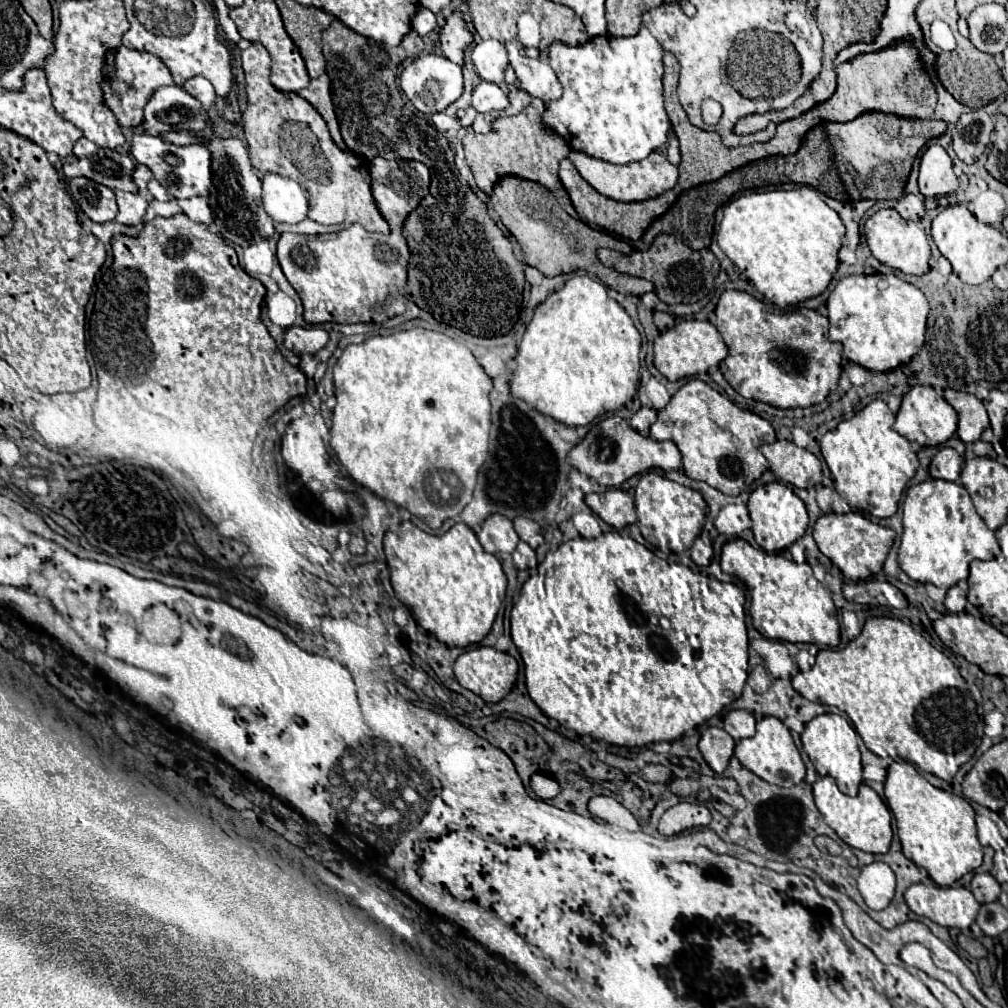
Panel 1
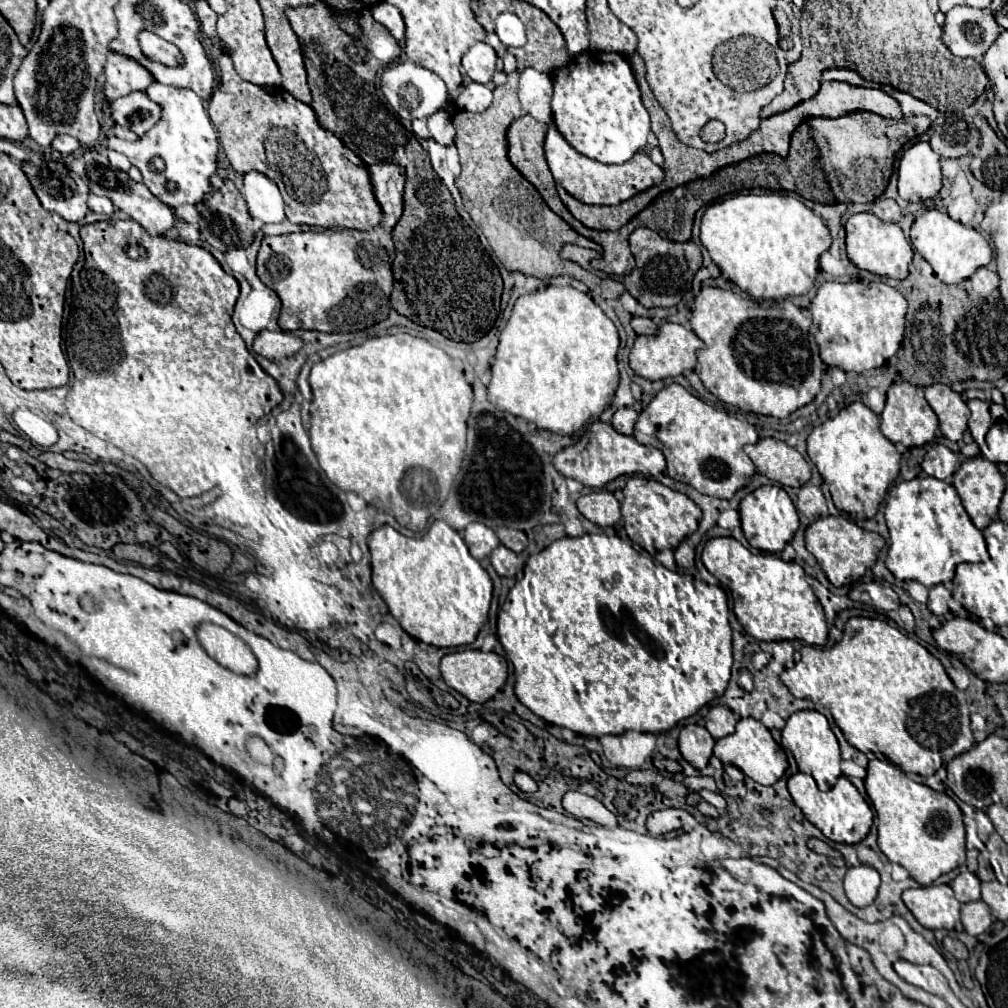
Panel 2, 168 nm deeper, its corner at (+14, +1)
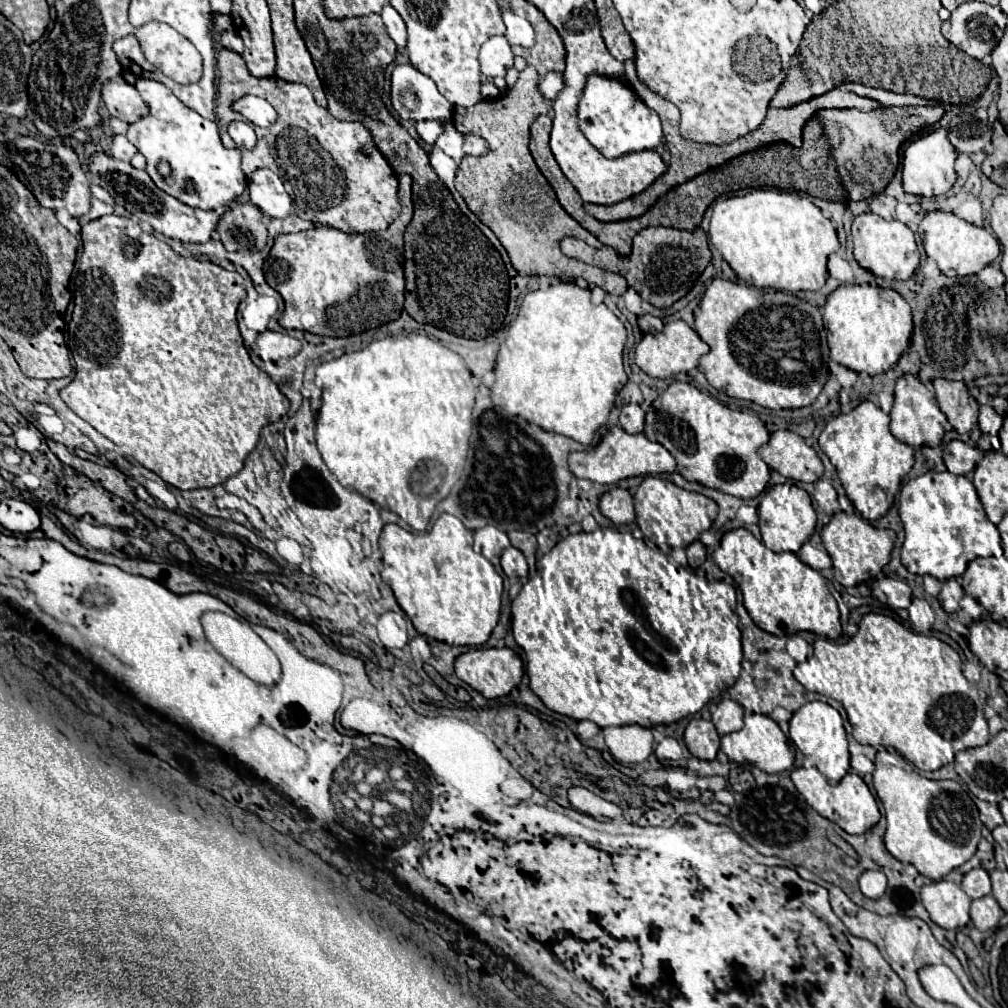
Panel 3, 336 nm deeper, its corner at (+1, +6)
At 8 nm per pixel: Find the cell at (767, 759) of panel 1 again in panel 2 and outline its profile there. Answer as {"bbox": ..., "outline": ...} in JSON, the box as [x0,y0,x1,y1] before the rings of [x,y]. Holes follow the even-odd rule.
{"bbox":[714,718,788,784],"outline":[[[742,718],[736,724],[736,732],[730,736],[724,736],[720,740],[716,740],[714,746],[714,756],[720,758],[724,764],[734,764],[736,768],[740,768],[746,776],[750,776],[752,780],[760,782],[760,784],[772,784],[778,782],[780,776],[786,772],[788,768],[788,760],[786,760],[786,752],[774,742],[770,730],[754,718]]]}

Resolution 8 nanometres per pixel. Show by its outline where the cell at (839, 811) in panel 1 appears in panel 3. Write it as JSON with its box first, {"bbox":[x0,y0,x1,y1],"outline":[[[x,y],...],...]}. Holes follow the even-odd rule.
{"bbox":[791,767,881,835],"outline":[[[799,767],[799,769],[791,771],[791,779],[793,779],[797,791],[805,797],[805,801],[821,817],[829,819],[831,823],[839,825],[843,831],[847,831],[851,835],[865,835],[881,819],[881,813],[879,813],[875,797],[871,795],[871,791],[865,785],[865,781],[859,775],[855,775],[855,773],[847,773],[837,785],[829,785],[827,779],[819,773],[817,767]]]}

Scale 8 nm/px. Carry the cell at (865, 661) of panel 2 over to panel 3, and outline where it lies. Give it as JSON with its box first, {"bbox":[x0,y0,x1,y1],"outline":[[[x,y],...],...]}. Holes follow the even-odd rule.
{"bbox":[793,613,989,771],"outline":[[[867,613],[859,623],[857,635],[845,643],[817,639],[813,643],[813,657],[799,663],[793,669],[793,675],[807,691],[843,703],[853,727],[853,737],[859,743],[893,747],[921,771],[935,771],[953,763],[957,751],[981,747],[989,741],[989,727],[983,717],[983,699],[979,689],[961,673],[957,651],[935,637],[925,637],[905,629],[893,617]]]}

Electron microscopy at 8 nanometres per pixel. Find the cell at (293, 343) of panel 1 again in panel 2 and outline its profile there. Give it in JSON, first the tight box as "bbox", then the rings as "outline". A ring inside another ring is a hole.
{"bbox":[252,330,302,360],"outline":[[[262,330],[254,344],[252,350],[268,360],[280,360],[280,358],[288,358],[292,354],[296,354],[296,350],[300,350],[302,342],[300,338],[292,336],[290,332],[278,330],[278,332],[270,332],[270,330]]]}

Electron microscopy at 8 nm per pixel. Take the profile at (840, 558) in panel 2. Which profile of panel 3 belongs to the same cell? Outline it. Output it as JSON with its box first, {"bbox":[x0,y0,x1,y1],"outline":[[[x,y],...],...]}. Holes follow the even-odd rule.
{"bbox":[821,511,895,587],"outline":[[[839,511],[831,517],[831,521],[821,531],[823,545],[833,561],[835,579],[843,587],[853,587],[863,581],[869,581],[881,573],[881,569],[889,563],[891,549],[895,545],[895,531],[891,529],[877,529],[869,525],[861,515],[857,513],[845,513]]]}

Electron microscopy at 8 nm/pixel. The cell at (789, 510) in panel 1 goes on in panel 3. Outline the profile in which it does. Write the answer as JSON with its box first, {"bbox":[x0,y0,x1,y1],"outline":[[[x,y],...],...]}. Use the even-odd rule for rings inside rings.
{"bbox":[757,481,817,553],"outline":[[[787,481],[783,485],[773,485],[771,489],[767,489],[757,511],[759,511],[759,529],[763,543],[775,553],[783,551],[797,553],[797,549],[811,537],[817,521],[809,493],[797,487],[793,481]]]}

